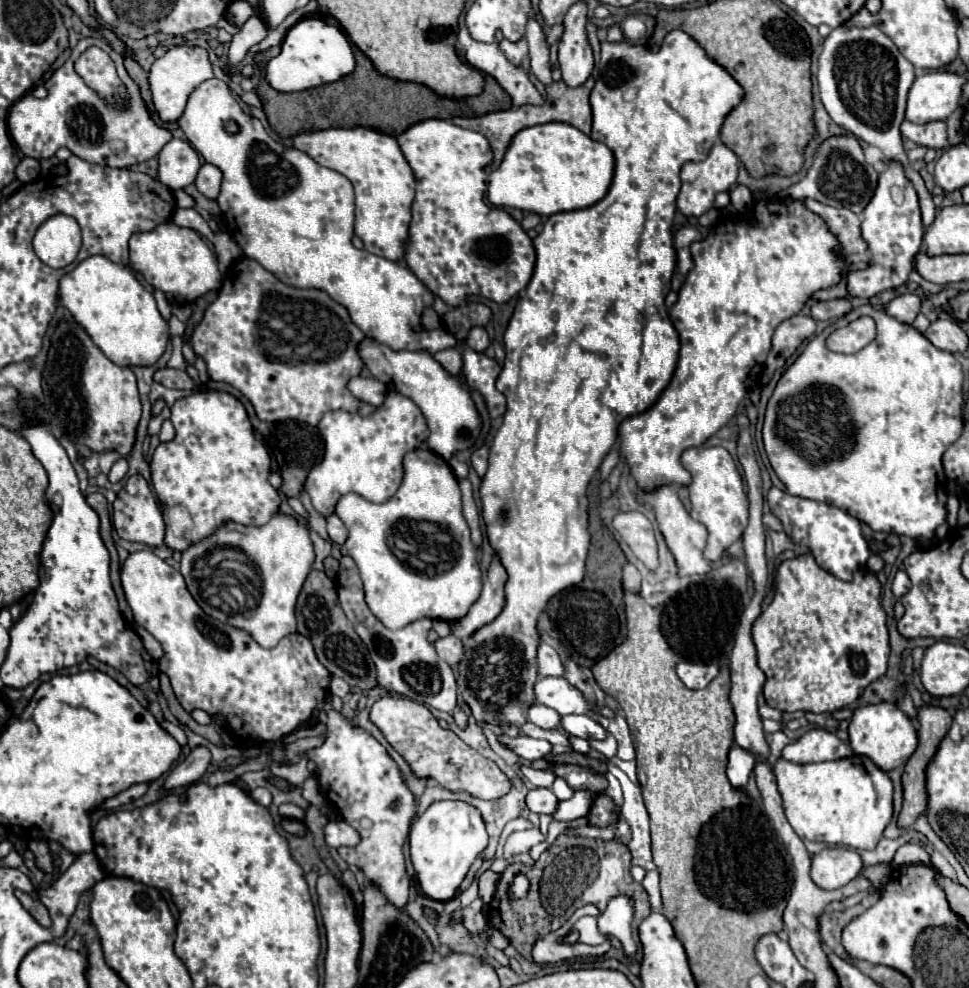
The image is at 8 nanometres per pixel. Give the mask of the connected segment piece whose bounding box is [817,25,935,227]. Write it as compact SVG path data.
M839 25L823 41L823 51L819 55L819 69L817 69L817 85L819 85L819 97L821 97L827 113L845 131L853 133L855 137L861 137L869 145L879 147L887 161L897 161L905 169L907 179L913 183L913 187L915 187L915 191L919 195L923 225L929 227L933 223L933 219L935 219L935 205L933 205L931 193L925 189L925 183L923 183L921 175L915 173L915 169L911 167L911 163L907 159L907 153L905 153L905 149L901 145L901 131L899 131L899 125L901 125L903 115L905 115L907 93L909 93L909 87L913 85L913 79L915 79L915 67L899 53L897 45L879 29L879 25L869 25L869 27L845 27L845 25Z

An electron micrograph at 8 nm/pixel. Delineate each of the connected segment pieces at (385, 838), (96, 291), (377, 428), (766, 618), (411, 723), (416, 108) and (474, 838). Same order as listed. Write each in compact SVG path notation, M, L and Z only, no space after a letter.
M331 701L325 705L327 711L327 739L319 749L307 751L307 757L311 761L317 763L319 769L319 785L323 795L341 811L343 819L357 829L357 833L361 835L361 843L355 847L339 847L339 855L349 863L349 865L357 865L359 869L363 869L365 877L383 893L383 897L387 897L387 901L391 901L391 905L395 905L397 909L403 909L407 905L409 899L409 877L405 871L405 857L403 857L403 843L407 839L409 833L409 825L415 817L415 801L411 791L405 787L401 773L395 765L395 761L387 755L385 747L381 743L377 743L369 733L357 729L351 725L349 719L345 719L343 715L339 715L333 707Z
M101 255L89 257L61 279L59 291L75 321L113 363L143 367L153 365L163 355L169 341L167 321L161 317L153 295L145 291L127 265L113 263Z
M389 390L385 401L367 417L339 409L325 413L317 427L325 441L325 453L319 465L309 471L303 491L311 497L313 509L323 517L335 513L337 501L347 493L357 493L371 503L391 499L403 479L405 453L417 449L429 435L419 407L395 390Z
M811 553L783 561L775 581L775 597L753 625L757 661L767 675L763 687L767 705L779 711L811 713L833 713L851 705L869 683L883 677L887 671L889 633L885 625L887 615L879 605L879 581L865 569L857 571L851 583L841 581L823 571Z
M381 697L373 703L369 719L383 733L385 741L409 763L419 779L435 779L447 791L465 791L477 799L499 799L511 789L505 773L487 757L463 743L453 731L441 729L425 705L403 697Z
M359 51L355 53L355 63L357 65L353 71L353 79L347 75L339 81L311 87L301 93L279 93L271 89L271 85L267 85L267 81L261 77L255 93L263 101L263 111L267 115L271 129L279 137L293 137L301 131L361 125L361 127L371 127L375 131L397 137L403 131L407 131L413 123L419 123L425 119L451 119L457 115L477 117L477 115L511 107L511 97L491 77L487 77L487 85L481 95L465 97L465 99L447 99L437 95L425 85L413 85L407 81L395 81L395 79L387 79L379 75L373 69L371 61Z
M463 801L433 803L415 819L409 833L409 853L419 891L435 901L449 901L457 895L461 881L477 855L487 847L487 831L481 813Z

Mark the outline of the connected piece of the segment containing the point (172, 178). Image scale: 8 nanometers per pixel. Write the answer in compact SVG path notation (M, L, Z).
M171 139L157 155L157 179L171 191L183 189L195 183L195 177L201 167L201 159L197 151L179 139Z

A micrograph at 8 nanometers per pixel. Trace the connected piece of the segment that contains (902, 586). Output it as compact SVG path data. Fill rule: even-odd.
M897 571L897 575L895 575L895 579L893 579L893 595L899 599L899 597L903 597L907 591L909 591L909 587L911 587L911 581L909 581L909 575L905 573L905 571Z

